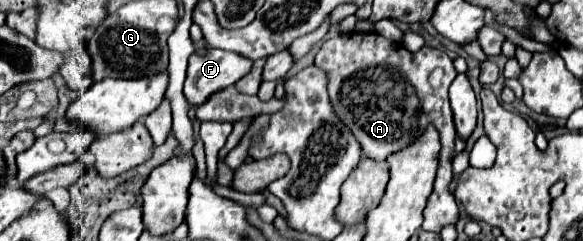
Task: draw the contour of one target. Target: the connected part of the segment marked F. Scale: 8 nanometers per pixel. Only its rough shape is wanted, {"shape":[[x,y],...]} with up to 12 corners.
{"shape":[[203,47],[189,57],[189,105],[239,81],[253,61]]}

